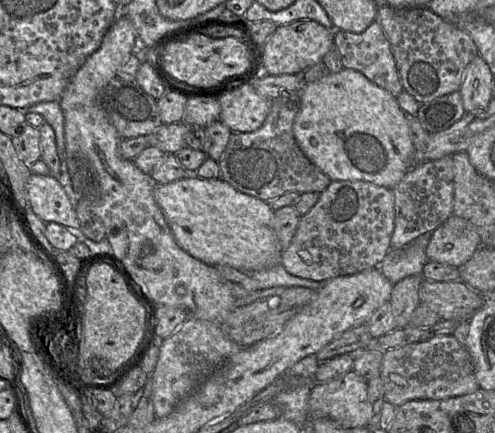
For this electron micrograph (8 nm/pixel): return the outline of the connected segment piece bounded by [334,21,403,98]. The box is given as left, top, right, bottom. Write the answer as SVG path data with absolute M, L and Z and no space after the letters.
M376 21L361 33L334 30L334 46L341 56L343 68L362 73L371 82L388 91L395 98L403 91L390 43L382 27Z

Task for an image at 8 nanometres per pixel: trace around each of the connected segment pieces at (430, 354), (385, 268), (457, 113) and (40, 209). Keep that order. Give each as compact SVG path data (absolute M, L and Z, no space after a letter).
M452 335L436 336L384 352L380 376L385 400L395 407L410 400L443 400L471 394L479 388L466 348Z
M423 234L399 249L390 249L379 263L379 270L393 284L408 276L422 275L423 268L429 261L426 247L430 235Z
M459 91L420 104L416 117L429 134L448 129L466 114Z
M31 174L26 182L29 205L45 223L55 222L75 233L80 225L63 186L52 175Z

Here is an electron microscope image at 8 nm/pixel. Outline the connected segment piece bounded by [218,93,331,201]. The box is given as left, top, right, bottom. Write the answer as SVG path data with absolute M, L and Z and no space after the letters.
M300 93L282 94L270 100L269 114L258 130L232 133L218 160L220 179L239 192L262 201L274 200L288 192L323 192L329 186L330 178L304 155L293 134L300 105Z

